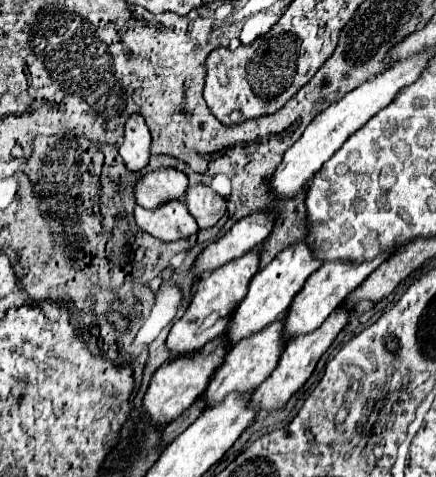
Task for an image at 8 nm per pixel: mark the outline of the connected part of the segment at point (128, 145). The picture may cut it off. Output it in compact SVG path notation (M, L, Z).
M132 115L126 123L124 143L118 149L130 171L142 171L150 161L150 131L140 115Z

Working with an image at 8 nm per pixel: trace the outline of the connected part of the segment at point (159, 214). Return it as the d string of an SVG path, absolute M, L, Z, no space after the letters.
M166 203L166 207L160 207L158 211L146 211L142 207L136 207L134 217L136 225L142 231L150 233L152 237L164 243L188 239L198 233L196 219L182 203Z

